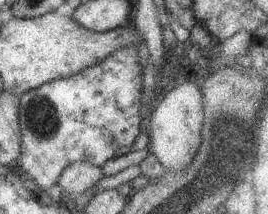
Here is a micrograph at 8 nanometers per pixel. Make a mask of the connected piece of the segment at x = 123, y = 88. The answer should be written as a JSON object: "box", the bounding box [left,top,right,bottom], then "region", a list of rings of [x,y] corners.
{"box":[17,46,142,190],"region":[[[124,46],[114,50],[102,62],[69,76],[41,84],[19,95],[18,120],[21,154],[17,171],[34,180],[44,190],[57,184],[57,178],[67,164],[74,161],[89,162],[101,167],[106,160],[129,152],[134,138],[141,130],[140,96],[142,94],[142,66],[138,62],[137,48]]]}

